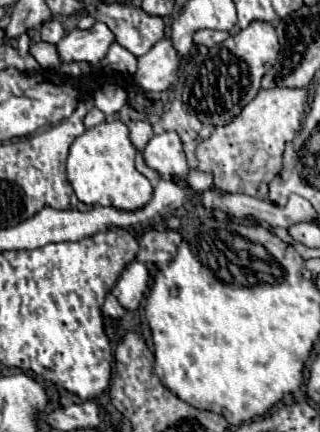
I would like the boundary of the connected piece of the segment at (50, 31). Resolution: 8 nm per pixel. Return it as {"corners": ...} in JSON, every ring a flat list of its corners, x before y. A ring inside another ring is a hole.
{"corners":[[49,20,49,22,45,22,43,28,41,28,41,38,43,38,43,42,57,44,63,36,65,36,63,26,61,26,57,20]]}

